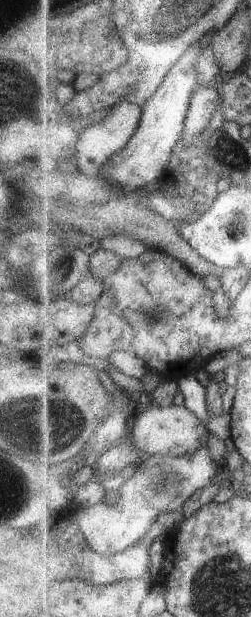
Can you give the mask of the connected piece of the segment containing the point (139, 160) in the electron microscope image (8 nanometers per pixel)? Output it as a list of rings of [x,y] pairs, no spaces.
[[[206,43],[193,46],[175,64],[175,68],[165,78],[163,86],[157,90],[155,96],[151,96],[151,100],[144,106],[142,126],[139,128],[138,134],[135,134],[123,153],[120,153],[110,163],[110,166],[107,166],[103,175],[124,185],[147,187],[154,185],[165,174],[165,170],[169,168],[169,164],[173,160],[173,151],[184,138],[189,106],[193,100],[193,94],[199,88],[195,62],[201,56],[205,46]]]

